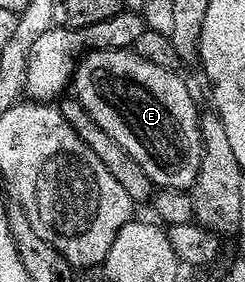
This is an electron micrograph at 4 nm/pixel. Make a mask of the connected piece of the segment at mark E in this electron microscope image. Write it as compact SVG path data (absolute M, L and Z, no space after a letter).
M131 49L94 50L85 53L76 67L74 94L94 124L98 124L98 128L102 128L102 132L107 132L118 144L122 144L122 148L126 148L134 160L138 160L138 168L146 172L153 187L184 192L196 183L204 142L200 138L201 111L196 110L196 102L187 84L178 75L176 70L158 68L158 64L142 60Z

